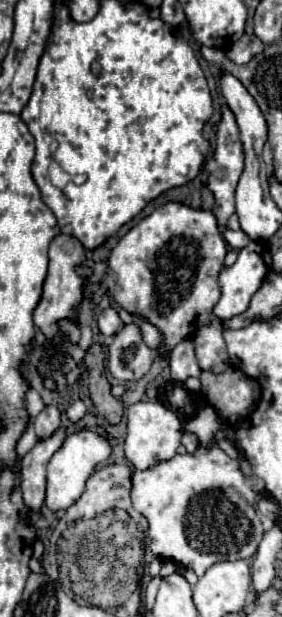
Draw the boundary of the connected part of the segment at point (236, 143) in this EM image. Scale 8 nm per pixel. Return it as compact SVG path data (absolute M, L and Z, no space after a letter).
M222 106L222 120L218 124L218 134L216 134L216 150L214 150L214 156L204 164L206 186L212 190L212 194L216 198L212 212L218 220L220 228L226 228L228 218L234 214L234 192L236 192L236 184L242 176L242 170L244 170L244 148L240 144L238 124L234 120L234 114L228 110L228 106Z

